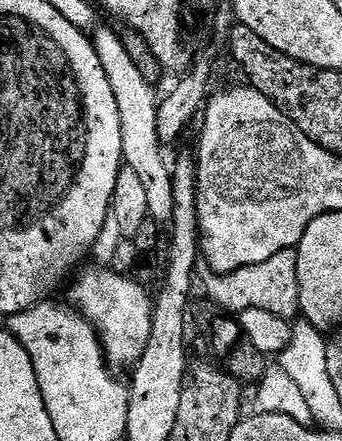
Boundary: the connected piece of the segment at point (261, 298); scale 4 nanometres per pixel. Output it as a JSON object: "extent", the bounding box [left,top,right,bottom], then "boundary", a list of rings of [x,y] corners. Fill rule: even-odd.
{"extent":[200,248,299,318],"boundary":[[[293,248],[280,250],[268,262],[257,263],[256,266],[242,267],[238,271],[217,273],[209,270],[201,273],[200,280],[206,288],[205,295],[218,305],[219,309],[231,308],[234,314],[244,310],[268,310],[268,314],[294,318],[299,315],[298,307],[298,254]]]}

